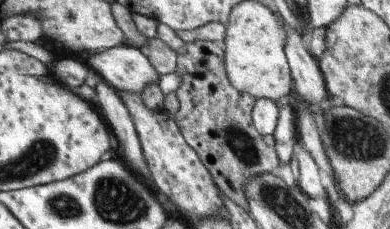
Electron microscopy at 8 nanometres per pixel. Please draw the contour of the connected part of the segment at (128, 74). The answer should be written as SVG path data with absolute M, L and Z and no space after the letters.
M126 44L86 55L90 68L120 92L144 94L150 84L160 84L162 74L139 46Z

